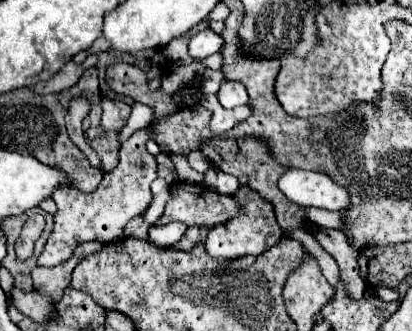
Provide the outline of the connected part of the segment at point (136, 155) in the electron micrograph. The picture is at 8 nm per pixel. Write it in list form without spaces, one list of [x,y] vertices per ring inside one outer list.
[[[140,129],[122,145],[116,169],[112,169],[112,173],[104,173],[104,179],[100,181],[96,191],[84,193],[70,185],[58,185],[54,189],[52,199],[58,205],[58,211],[54,213],[54,231],[48,237],[46,247],[38,257],[38,265],[44,267],[60,265],[62,261],[70,259],[74,247],[84,241],[112,243],[124,237],[126,223],[134,217],[140,217],[150,207],[154,197],[150,185],[158,177],[156,157],[144,151],[144,143],[146,143],[146,129]]]

